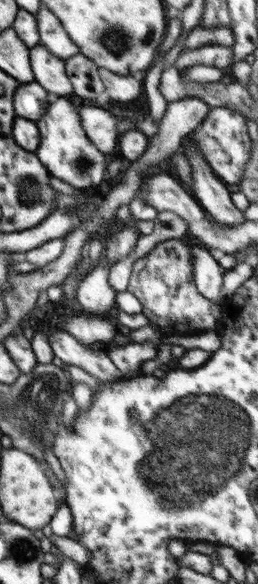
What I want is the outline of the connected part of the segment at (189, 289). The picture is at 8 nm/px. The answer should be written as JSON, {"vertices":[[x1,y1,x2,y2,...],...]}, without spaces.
{"vertices":[[173,238,156,244,144,257,134,260,129,279,128,291,133,293,142,304,143,313,148,317,149,325,162,335,200,335,210,330,217,330,221,306,217,307,210,299,206,299,197,289,192,273,192,246,187,238]]}

